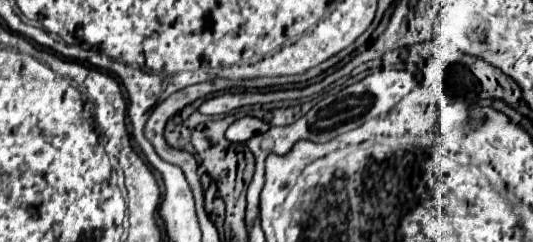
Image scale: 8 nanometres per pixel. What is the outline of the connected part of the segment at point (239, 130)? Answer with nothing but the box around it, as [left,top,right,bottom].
[226,117,270,143]

